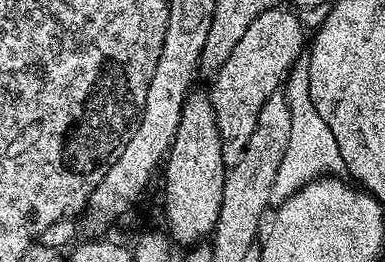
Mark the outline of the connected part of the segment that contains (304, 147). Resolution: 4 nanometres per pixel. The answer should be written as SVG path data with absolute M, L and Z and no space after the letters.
M306 60L296 62L291 69L285 83L285 93L289 112L293 116L293 128L289 132L289 148L285 148L285 160L281 160L281 168L277 168L277 180L273 184L271 201L275 204L286 201L303 186L316 182L318 178L334 175L343 164L337 140L333 132L329 132L329 124L325 124L325 120L317 116L317 108L313 108L313 100L309 96L309 64Z

